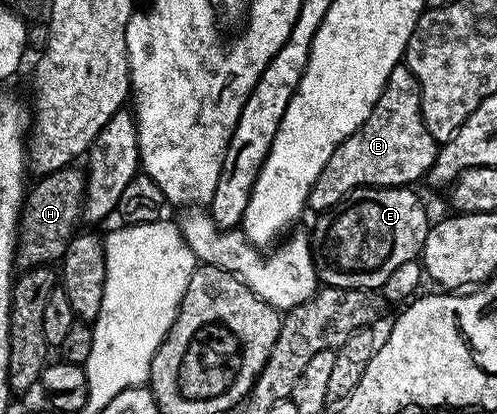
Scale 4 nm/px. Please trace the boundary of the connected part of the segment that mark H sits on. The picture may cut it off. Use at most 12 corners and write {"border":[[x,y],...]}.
{"border":[[86,175],[39,176],[20,213],[16,263],[63,260],[82,219]]}

